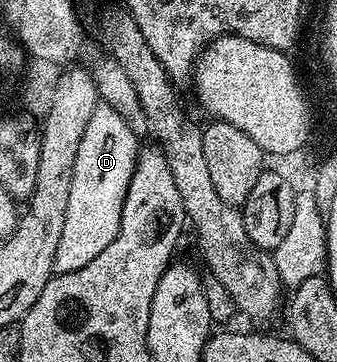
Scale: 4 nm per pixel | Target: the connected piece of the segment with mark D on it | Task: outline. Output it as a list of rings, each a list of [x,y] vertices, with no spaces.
[[[100,104],[92,112],[92,120],[88,120],[88,128],[84,128],[84,140],[80,140],[80,152],[76,152],[76,164],[72,176],[72,192],[68,192],[68,212],[64,216],[64,232],[60,236],[60,244],[54,257],[54,274],[76,272],[76,268],[84,268],[88,260],[96,260],[112,240],[120,232],[120,220],[124,208],[124,196],[128,192],[128,184],[132,180],[132,172],[138,163],[140,138],[133,134],[119,112],[110,106]]]

